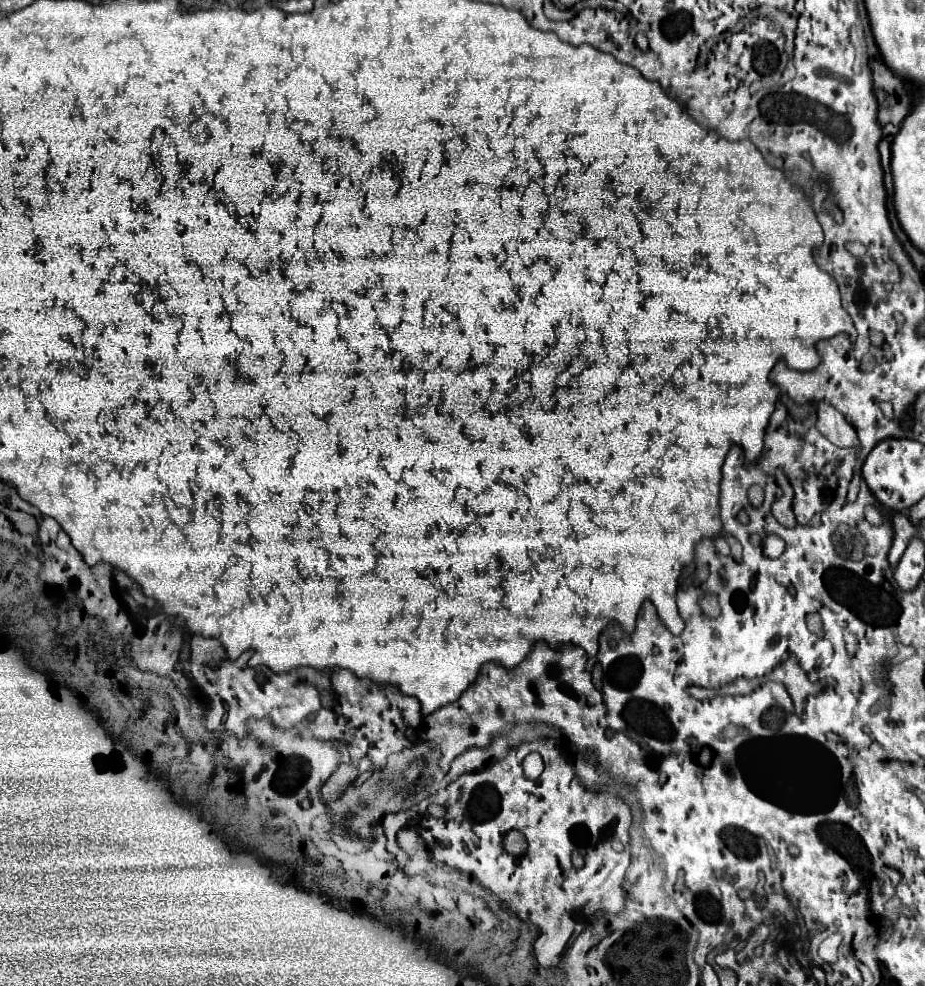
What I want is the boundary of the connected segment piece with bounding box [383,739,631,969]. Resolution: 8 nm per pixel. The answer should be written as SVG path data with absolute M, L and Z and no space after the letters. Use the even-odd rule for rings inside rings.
M553 739L523 743L509 751L509 755L485 773L465 773L445 789L427 797L419 805L415 805L407 813L391 813L383 817L383 827L387 835L387 853L397 861L403 869L409 853L401 847L395 847L395 835L405 829L405 825L413 825L429 849L429 855L435 863L443 863L451 869L469 873L481 887L499 897L499 901L521 921L531 923L539 929L535 939L535 957L541 967L557 969L563 963L567 949L573 945L577 935L585 929L587 921L597 911L619 913L623 909L623 877L629 867L629 825L631 811L629 807L615 795L609 793L591 793L579 785L573 767L565 761L565 757L557 751ZM537 751L543 757L545 771L537 781L525 779L521 761L525 755ZM511 829L517 829L527 839L527 851L519 857L513 857L503 851L503 835ZM579 849L585 855L585 867L575 869L571 865L571 853Z

